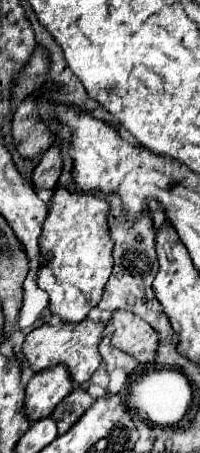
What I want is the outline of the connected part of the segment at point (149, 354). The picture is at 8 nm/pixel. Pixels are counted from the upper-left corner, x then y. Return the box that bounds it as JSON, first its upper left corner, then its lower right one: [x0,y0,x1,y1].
[110,309,158,363]

